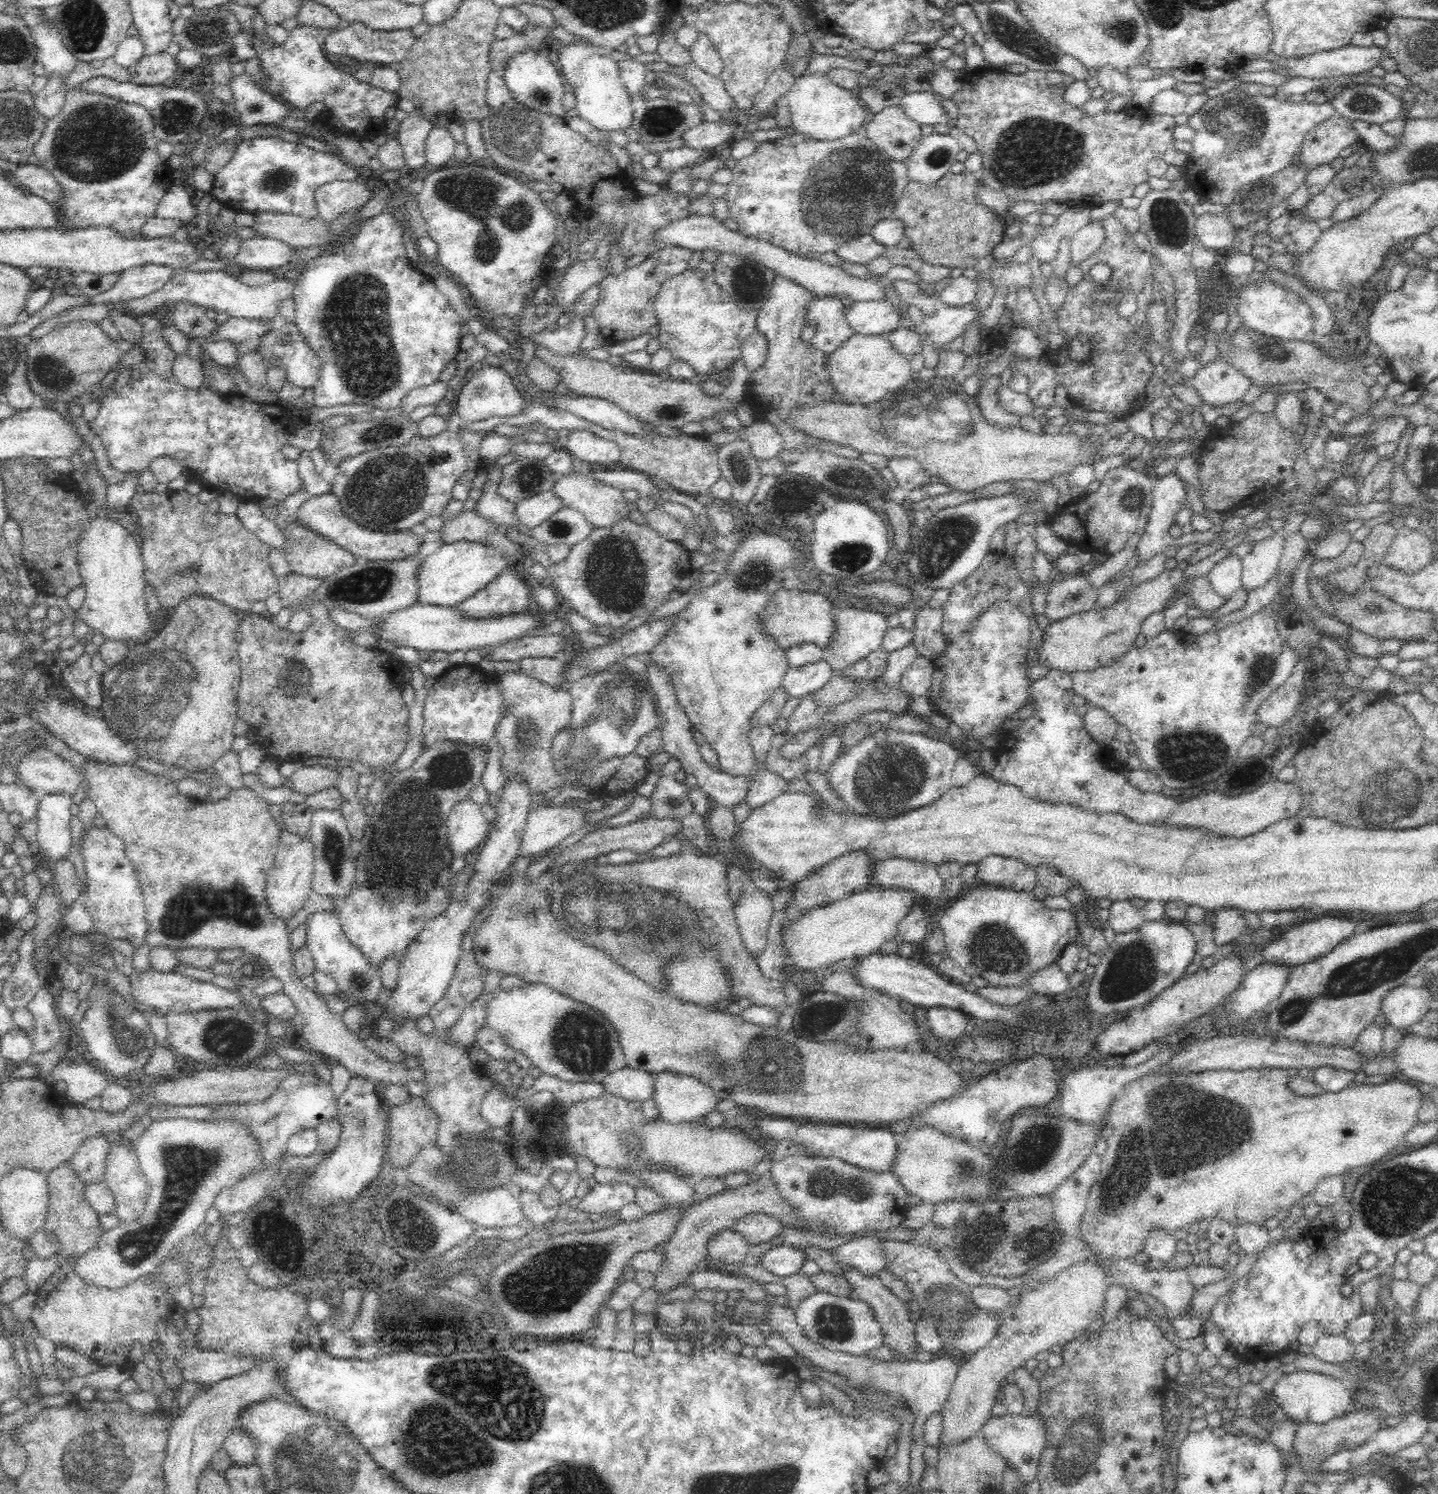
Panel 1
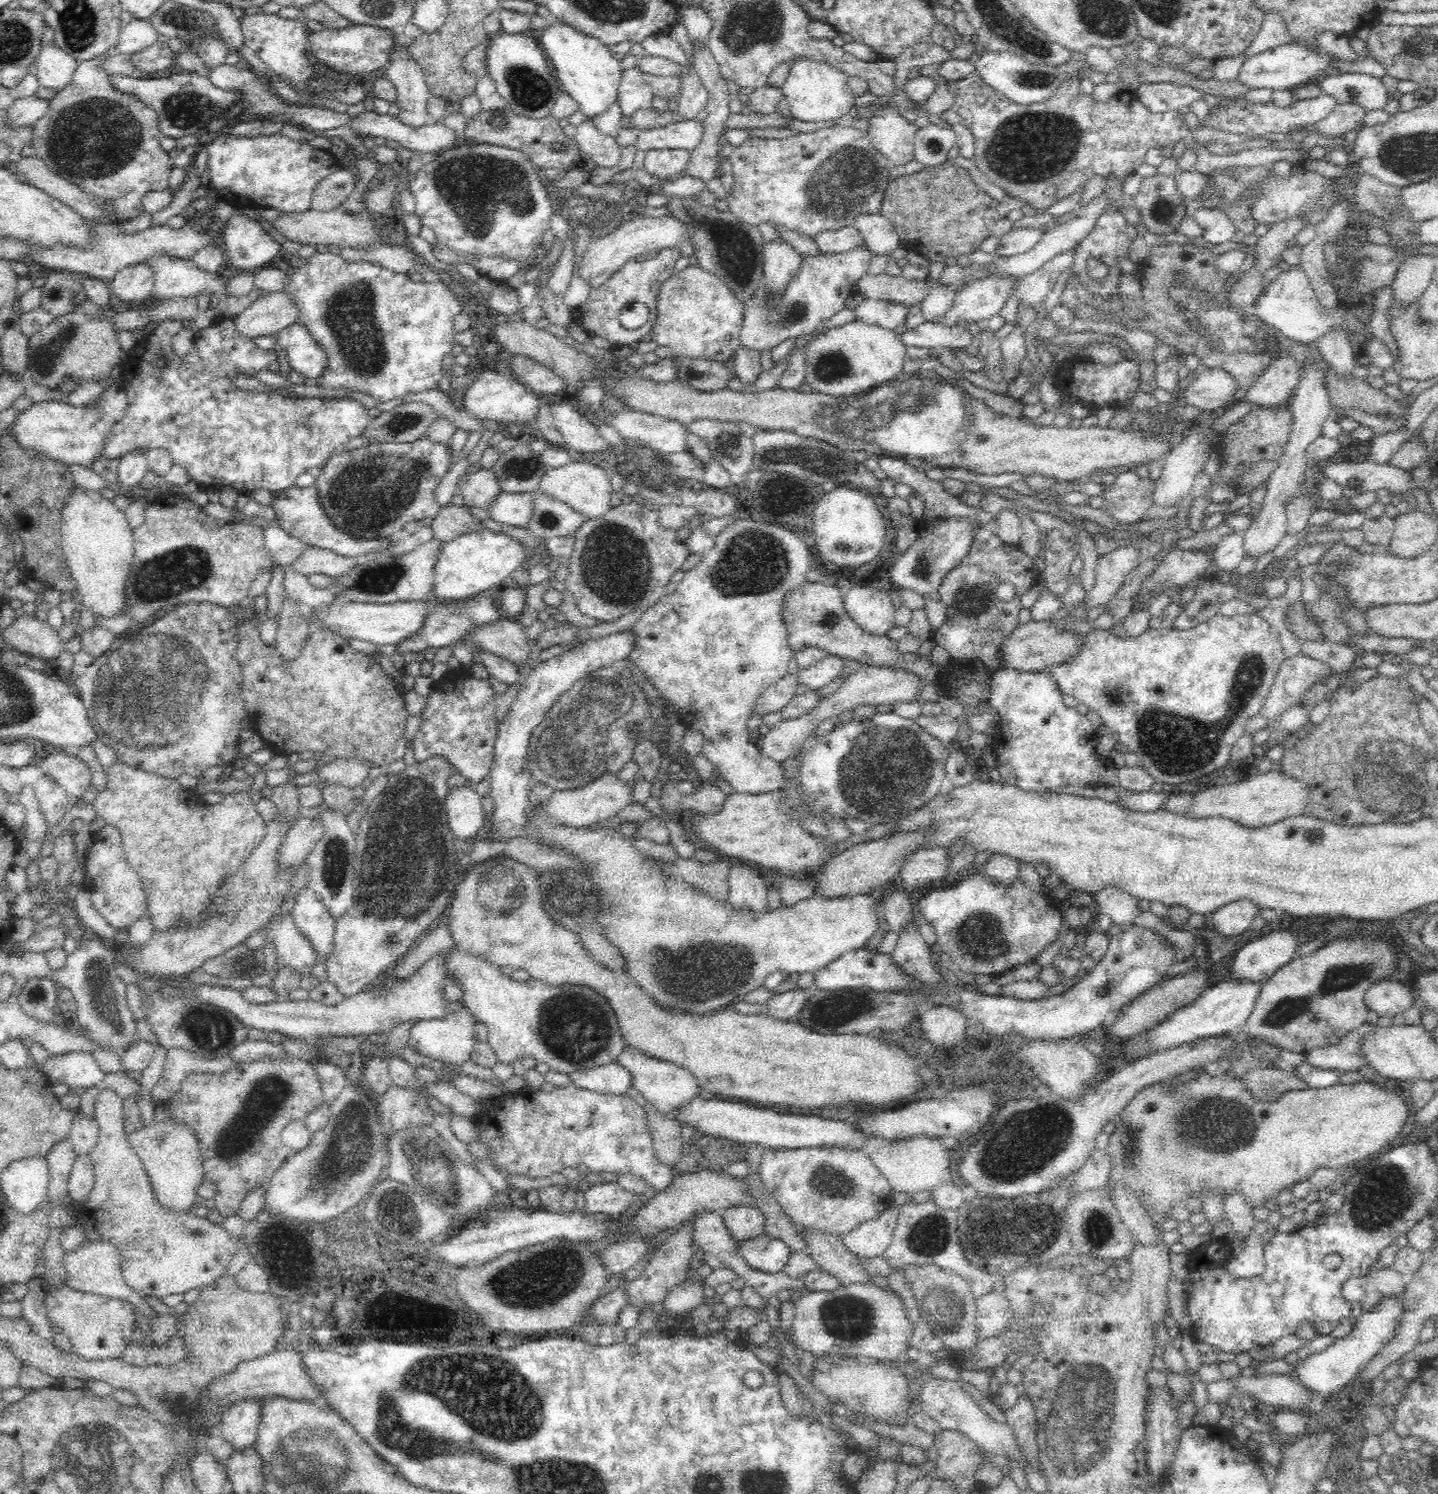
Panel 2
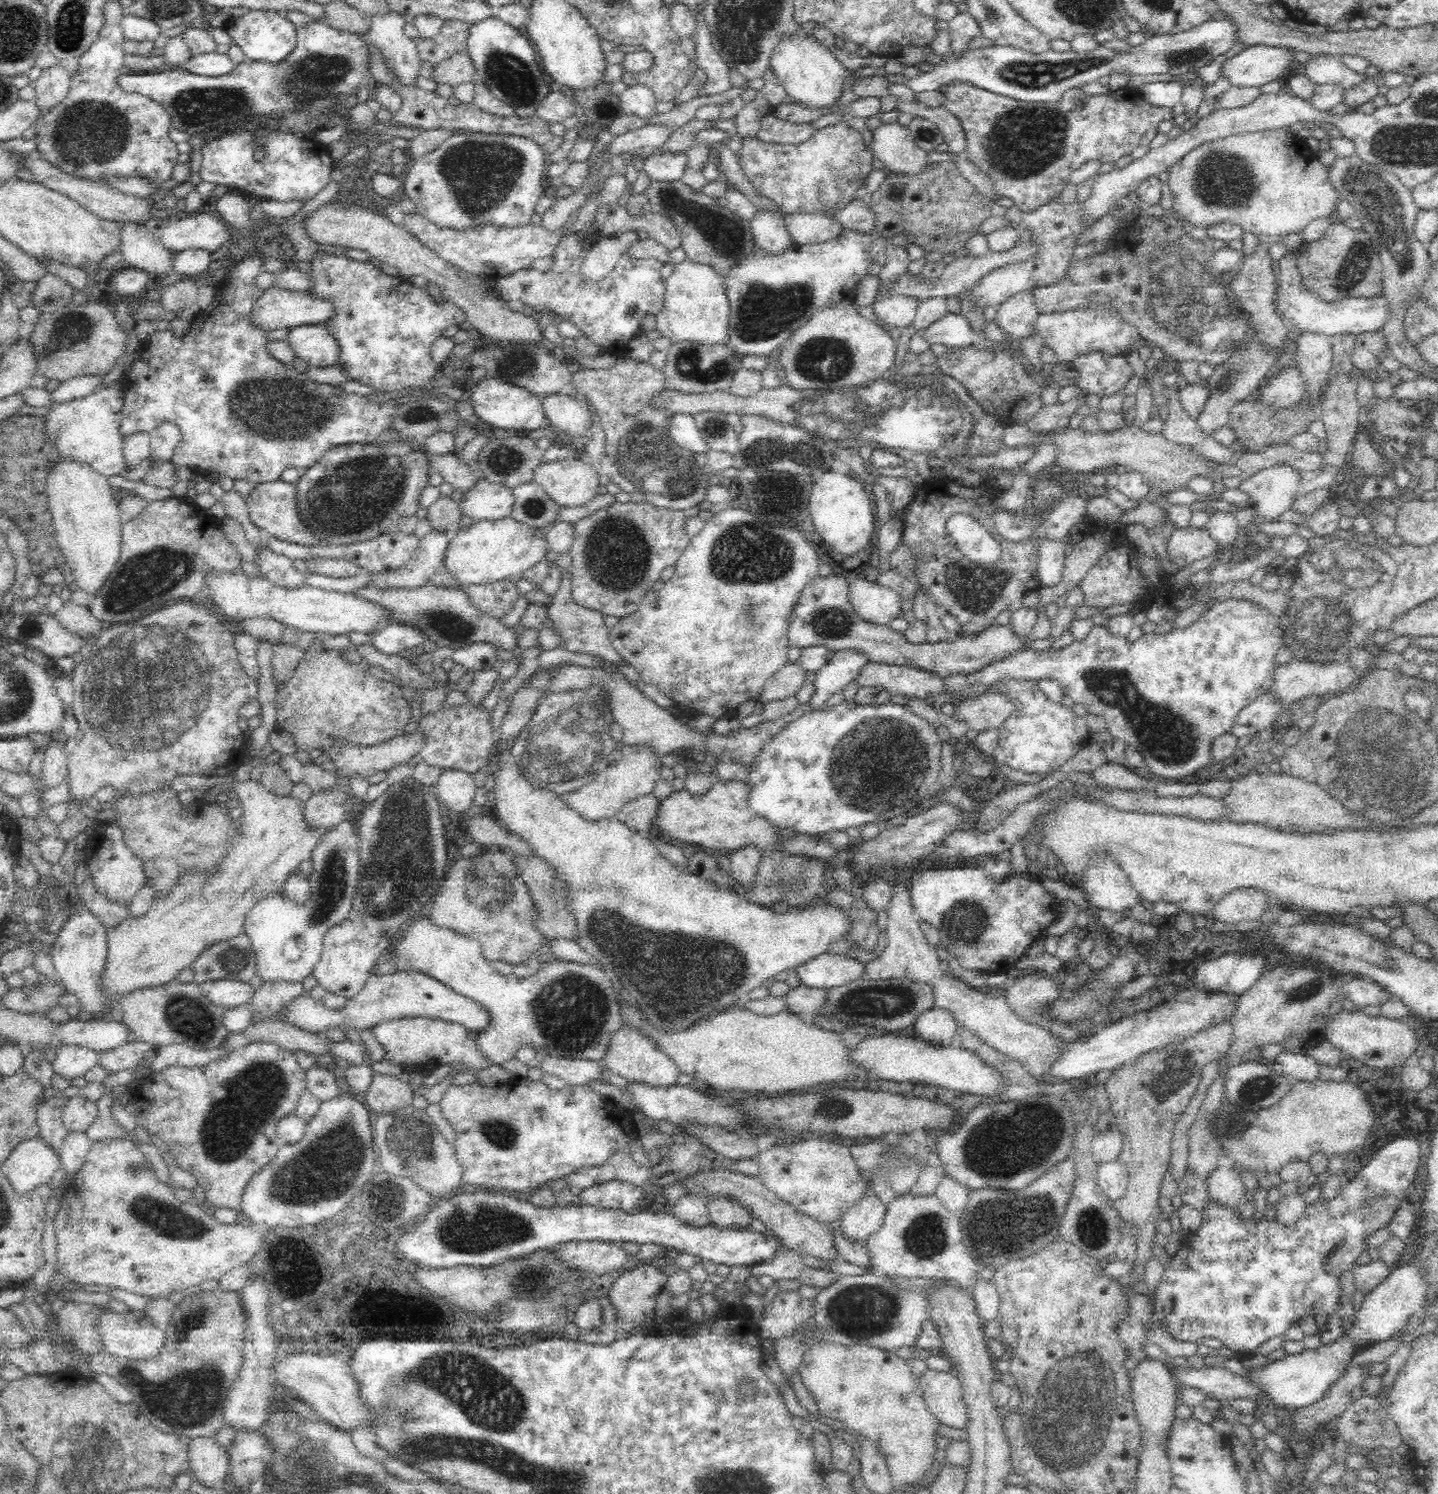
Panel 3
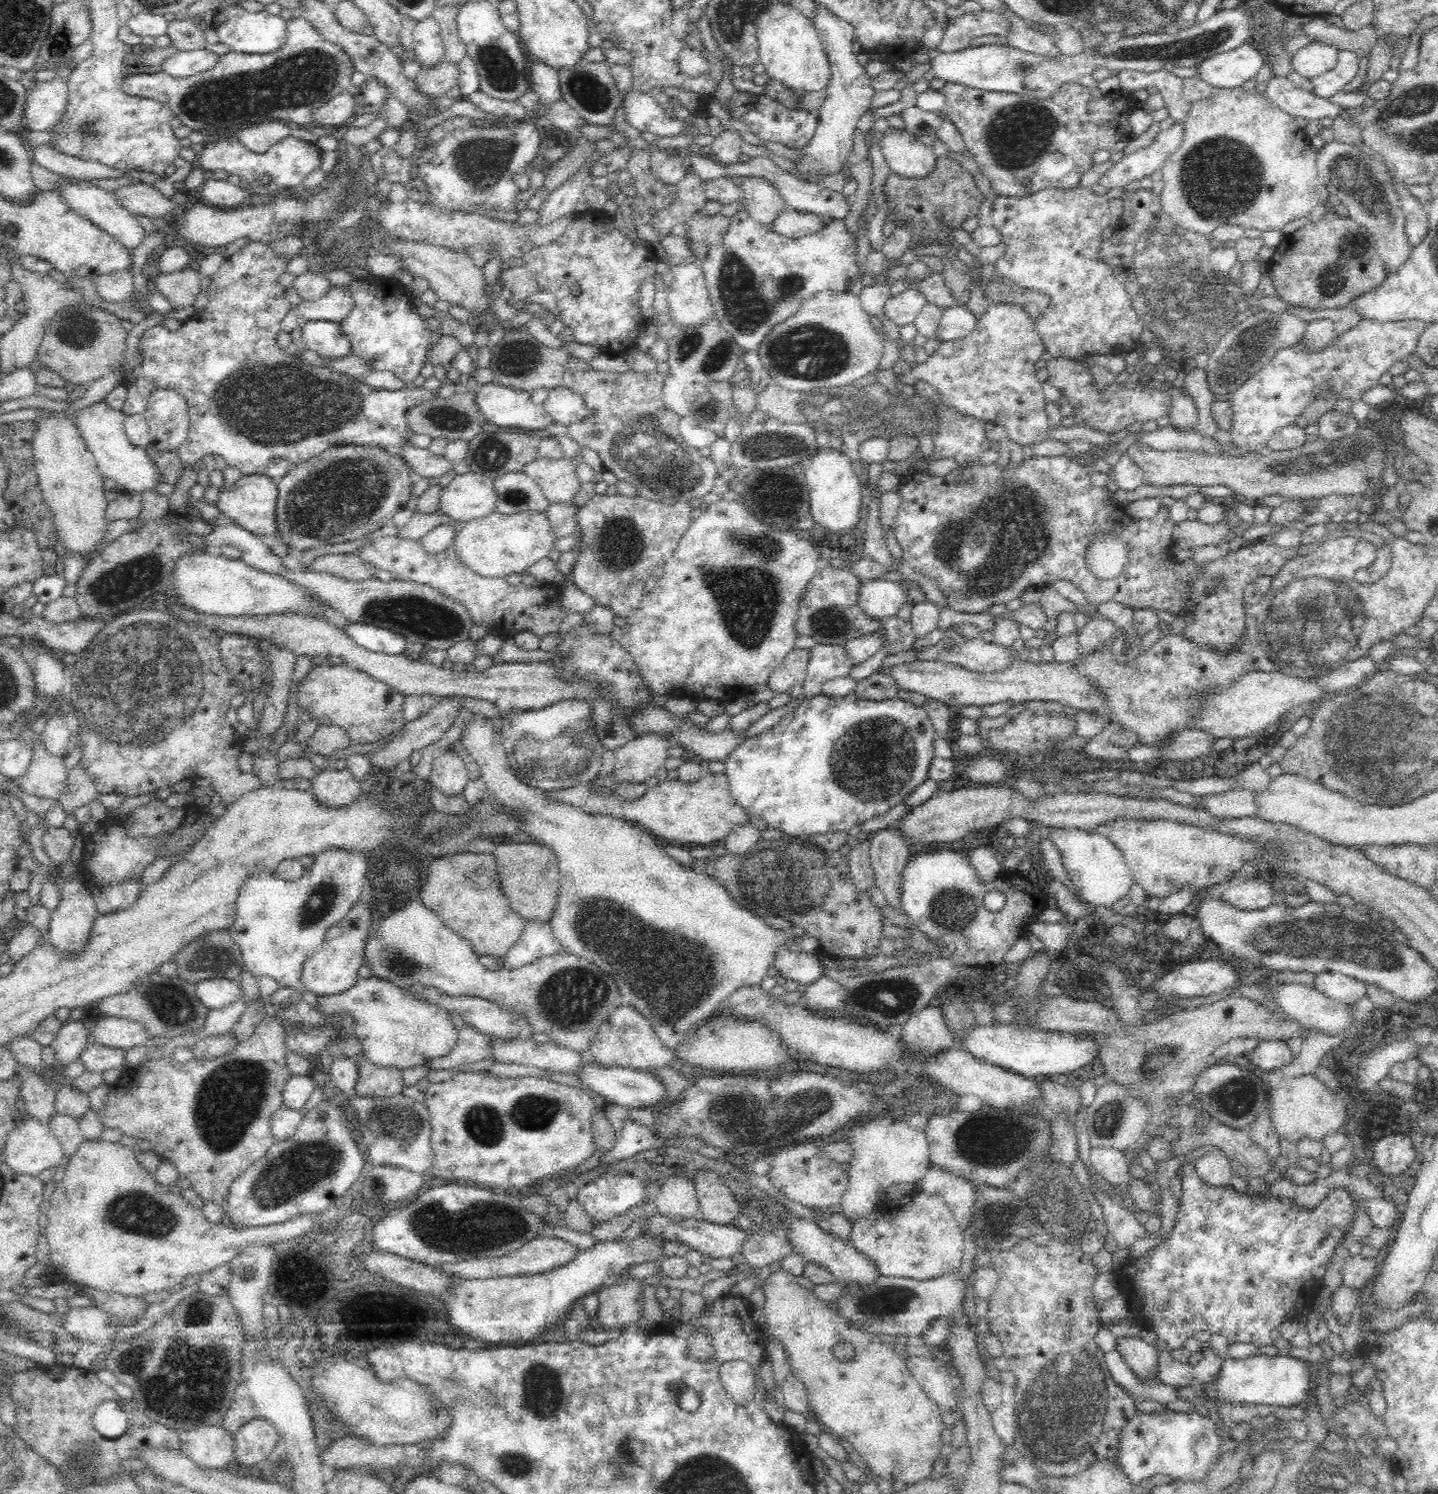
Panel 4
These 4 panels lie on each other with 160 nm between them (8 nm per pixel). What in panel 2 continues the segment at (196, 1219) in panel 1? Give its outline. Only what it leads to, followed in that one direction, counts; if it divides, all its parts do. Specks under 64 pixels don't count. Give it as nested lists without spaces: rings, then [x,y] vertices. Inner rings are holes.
[[[152,1120],[149,1125],[144,1125],[140,1130],[129,1132],[127,1139],[134,1152],[143,1161],[155,1197],[161,1202],[161,1205],[179,1212],[192,1213],[195,1202],[200,1200],[196,1195],[196,1188],[202,1182],[206,1182],[193,1131],[183,1124]],[[93,1243],[87,1247],[76,1248],[74,1252],[66,1252],[62,1267],[66,1270],[65,1285],[72,1290],[100,1294],[108,1298],[128,1300],[142,1314],[153,1317],[156,1312],[148,1306],[144,1297],[136,1294],[125,1282],[121,1275],[121,1259],[117,1255],[116,1247],[110,1243]]]

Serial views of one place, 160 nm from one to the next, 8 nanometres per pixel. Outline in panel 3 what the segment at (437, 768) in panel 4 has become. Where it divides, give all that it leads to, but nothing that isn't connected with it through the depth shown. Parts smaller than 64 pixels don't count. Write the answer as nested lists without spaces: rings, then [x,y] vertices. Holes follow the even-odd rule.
[[[446,768],[442,770],[440,778],[436,780],[435,791],[441,807],[446,806],[448,810],[457,815],[473,810],[473,796],[475,783],[471,776],[462,769]]]

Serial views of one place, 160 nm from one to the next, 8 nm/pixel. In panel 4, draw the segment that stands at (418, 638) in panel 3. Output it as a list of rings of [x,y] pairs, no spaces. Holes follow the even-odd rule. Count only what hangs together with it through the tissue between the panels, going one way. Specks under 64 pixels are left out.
[[[350,621],[348,626],[344,626],[344,632],[366,650],[387,655],[407,653],[405,638],[386,628]]]

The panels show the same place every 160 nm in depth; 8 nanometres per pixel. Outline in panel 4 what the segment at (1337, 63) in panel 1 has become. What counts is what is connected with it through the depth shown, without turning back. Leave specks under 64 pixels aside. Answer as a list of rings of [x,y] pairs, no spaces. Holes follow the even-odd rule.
[[[1246,42],[1238,48],[1232,49],[1230,52],[1219,52],[1214,56],[1201,60],[1193,66],[1198,74],[1198,78],[1206,84],[1215,88],[1232,88],[1240,87],[1245,81],[1254,80],[1259,71],[1264,67],[1266,62],[1260,49],[1254,47],[1251,42]]]

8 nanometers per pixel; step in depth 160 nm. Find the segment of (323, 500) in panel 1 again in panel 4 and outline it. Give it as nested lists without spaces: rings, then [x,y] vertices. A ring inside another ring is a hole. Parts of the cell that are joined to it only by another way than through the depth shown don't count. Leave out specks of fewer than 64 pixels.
[[[243,475],[238,482],[226,484],[218,490],[216,507],[232,523],[240,525],[258,537],[276,536],[274,510],[277,490],[273,479],[266,475]]]

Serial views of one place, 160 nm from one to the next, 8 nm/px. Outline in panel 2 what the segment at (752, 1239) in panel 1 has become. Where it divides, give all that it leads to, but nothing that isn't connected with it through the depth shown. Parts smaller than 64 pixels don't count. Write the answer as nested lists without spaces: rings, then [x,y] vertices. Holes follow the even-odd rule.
[[[739,1205],[724,1209],[722,1221],[736,1242],[749,1240],[749,1237],[764,1235],[764,1215],[758,1208]]]

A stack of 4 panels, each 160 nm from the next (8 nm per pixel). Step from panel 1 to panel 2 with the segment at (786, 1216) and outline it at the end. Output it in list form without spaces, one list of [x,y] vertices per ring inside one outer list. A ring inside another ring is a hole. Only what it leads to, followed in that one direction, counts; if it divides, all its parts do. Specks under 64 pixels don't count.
[[[692,1224],[681,1226],[676,1233],[667,1237],[660,1248],[652,1250],[650,1261],[642,1274],[636,1280],[621,1281],[623,1294],[627,1298],[627,1304],[634,1308],[644,1309],[652,1304],[661,1304],[668,1293],[677,1284],[686,1281],[686,1273],[690,1270],[689,1264],[694,1254],[694,1238],[692,1238]]]

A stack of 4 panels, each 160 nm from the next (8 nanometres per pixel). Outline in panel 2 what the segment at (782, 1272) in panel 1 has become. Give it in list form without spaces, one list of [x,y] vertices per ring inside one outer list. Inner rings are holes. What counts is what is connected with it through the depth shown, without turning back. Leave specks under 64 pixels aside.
[[[766,1234],[738,1242],[736,1253],[744,1264],[762,1273],[780,1272],[792,1254],[784,1242]]]

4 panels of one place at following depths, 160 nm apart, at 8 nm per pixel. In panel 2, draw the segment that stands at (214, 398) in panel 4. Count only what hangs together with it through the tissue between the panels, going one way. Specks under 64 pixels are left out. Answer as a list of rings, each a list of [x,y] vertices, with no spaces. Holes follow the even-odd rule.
[[[224,318],[218,324],[210,324],[193,340],[186,356],[179,356],[170,346],[172,326],[161,322],[148,338],[140,362],[130,368],[132,380],[126,384],[127,408],[124,418],[114,426],[103,456],[117,459],[131,450],[144,447],[166,448],[170,451],[173,464],[182,466],[190,478],[204,489],[221,490],[226,486],[238,492],[253,490],[283,491],[295,485],[303,473],[315,473],[329,457],[342,450],[352,438],[363,436],[372,418],[368,408],[348,398],[322,400],[319,396],[284,396],[280,392],[258,392],[236,387],[234,380],[240,376],[257,378],[259,373],[278,373],[278,359],[268,356],[266,350],[256,347],[250,338],[236,328],[234,318]]]

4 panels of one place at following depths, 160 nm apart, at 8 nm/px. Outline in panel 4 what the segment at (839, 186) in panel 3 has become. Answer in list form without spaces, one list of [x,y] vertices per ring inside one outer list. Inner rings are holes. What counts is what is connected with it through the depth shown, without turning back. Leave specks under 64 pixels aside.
[[[816,3],[814,8],[813,26],[818,32],[822,48],[826,53],[831,77],[826,88],[827,96],[824,104],[817,110],[817,127],[813,137],[804,147],[804,156],[800,160],[790,162],[791,171],[798,176],[800,180],[816,182],[826,173],[835,173],[842,171],[844,164],[850,162],[853,151],[854,130],[862,124],[863,117],[870,109],[872,98],[875,94],[872,87],[871,77],[866,74],[865,68],[856,60],[856,55],[852,53],[852,44],[854,44],[853,27],[841,20],[839,16],[824,7],[823,4]]]

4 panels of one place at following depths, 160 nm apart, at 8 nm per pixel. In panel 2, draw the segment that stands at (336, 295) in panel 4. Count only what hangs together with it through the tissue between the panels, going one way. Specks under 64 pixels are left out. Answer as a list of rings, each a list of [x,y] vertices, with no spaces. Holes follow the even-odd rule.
[[[286,290],[265,293],[236,316],[236,328],[250,338],[275,336],[288,326],[298,323],[298,310],[294,298]]]

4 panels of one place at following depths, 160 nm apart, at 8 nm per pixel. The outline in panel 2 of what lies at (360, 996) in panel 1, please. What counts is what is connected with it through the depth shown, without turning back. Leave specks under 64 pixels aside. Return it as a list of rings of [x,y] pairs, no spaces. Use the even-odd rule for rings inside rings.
[[[310,887],[302,888],[296,894],[291,914],[297,930],[308,935],[308,939],[315,944],[316,960],[321,962],[328,956],[328,952],[331,952],[336,918],[331,917]]]

